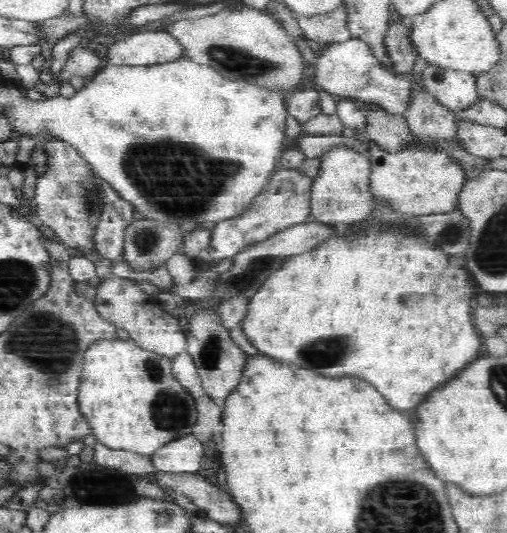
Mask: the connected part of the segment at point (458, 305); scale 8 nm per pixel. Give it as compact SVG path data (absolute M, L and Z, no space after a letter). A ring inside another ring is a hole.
M377 209L370 219L366 218L362 222L353 222L350 225L325 225L325 227L329 227L329 233L316 247L286 258L281 269L270 274L262 287L250 297L248 313L242 322L243 331L249 342L259 350L259 354L295 362L296 365L308 365L308 369L316 369L316 373L328 373L328 377L338 377L338 375L364 377L366 381L372 381L376 389L380 389L380 393L386 397L386 401L392 407L410 409L422 403L424 397L438 390L442 383L452 379L460 369L474 361L484 351L485 338L476 333L472 305L470 305L472 297L478 293L476 282L466 268L452 265L451 255L446 255L442 249L438 249L439 246L424 234L423 227L417 223L407 223L395 214L381 214Z

